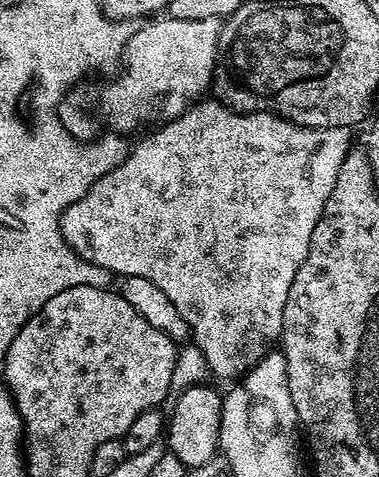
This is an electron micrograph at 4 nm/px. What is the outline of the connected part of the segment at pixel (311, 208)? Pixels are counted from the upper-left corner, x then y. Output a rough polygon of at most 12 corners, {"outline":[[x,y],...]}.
{"outline":[[200,101],[59,216],[208,372],[276,346],[350,127]]}

